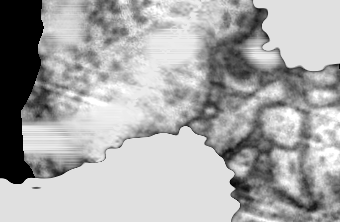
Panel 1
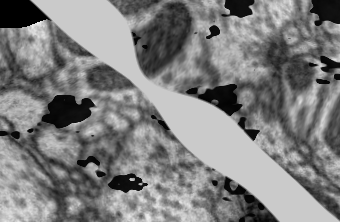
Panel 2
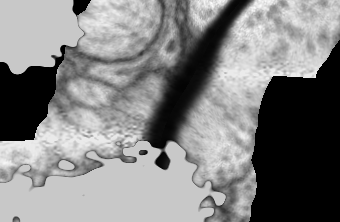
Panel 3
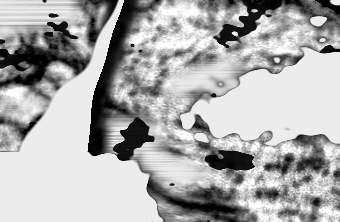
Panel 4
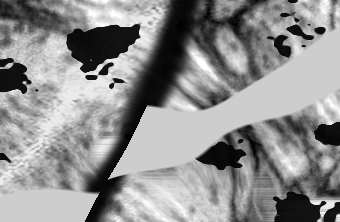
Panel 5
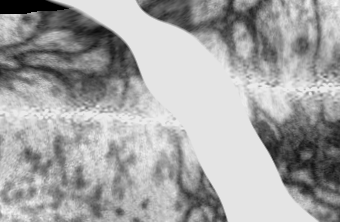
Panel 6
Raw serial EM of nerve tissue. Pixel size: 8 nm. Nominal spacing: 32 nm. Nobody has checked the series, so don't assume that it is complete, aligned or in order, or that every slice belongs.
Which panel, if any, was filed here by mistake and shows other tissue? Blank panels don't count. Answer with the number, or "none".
2

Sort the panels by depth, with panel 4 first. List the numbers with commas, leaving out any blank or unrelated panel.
4, 1, 6, 5, 3

